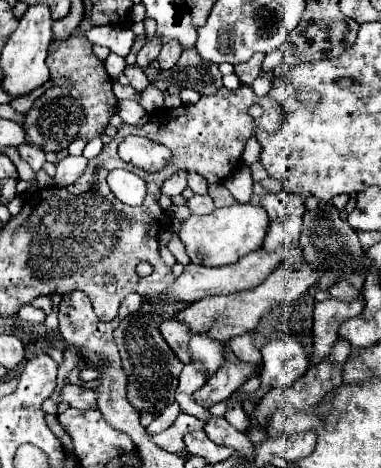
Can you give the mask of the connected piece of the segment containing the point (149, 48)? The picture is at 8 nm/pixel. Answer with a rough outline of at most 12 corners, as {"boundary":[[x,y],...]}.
{"boundary":[[154,35],[136,55],[138,65],[146,67],[156,59],[162,37]]}

